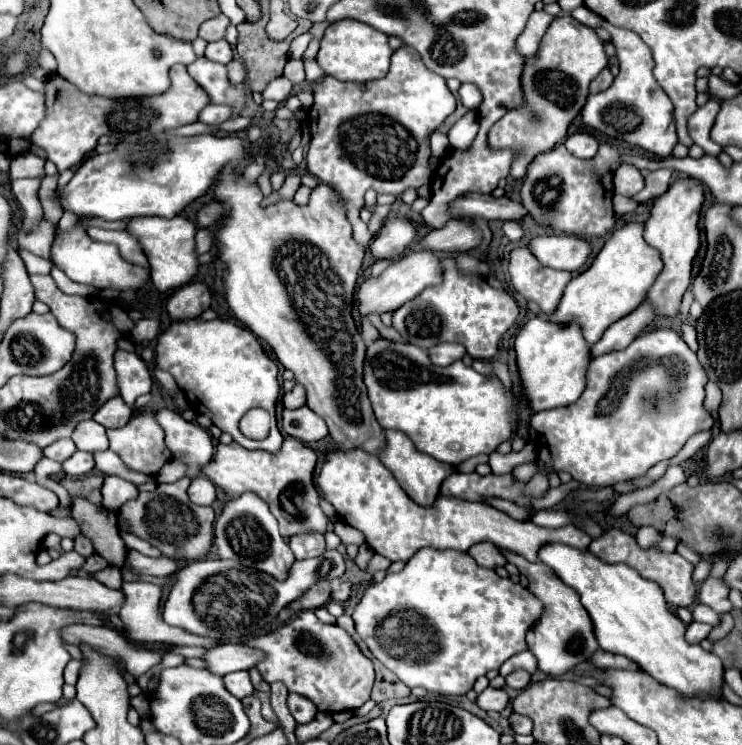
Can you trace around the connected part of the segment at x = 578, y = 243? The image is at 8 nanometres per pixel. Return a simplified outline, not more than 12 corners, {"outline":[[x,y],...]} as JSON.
{"outline":[[568,234],[536,236],[528,246],[542,266],[582,268],[592,252]]}

